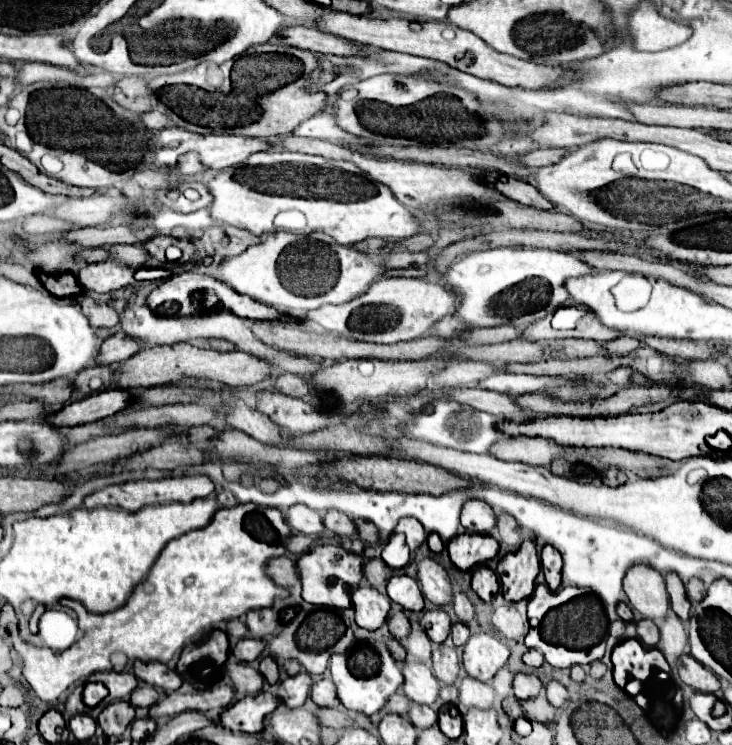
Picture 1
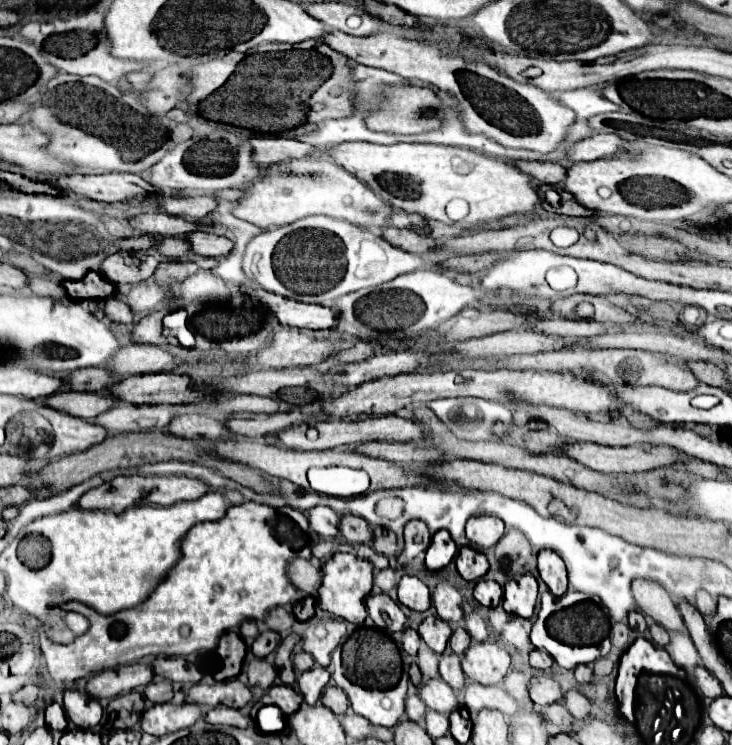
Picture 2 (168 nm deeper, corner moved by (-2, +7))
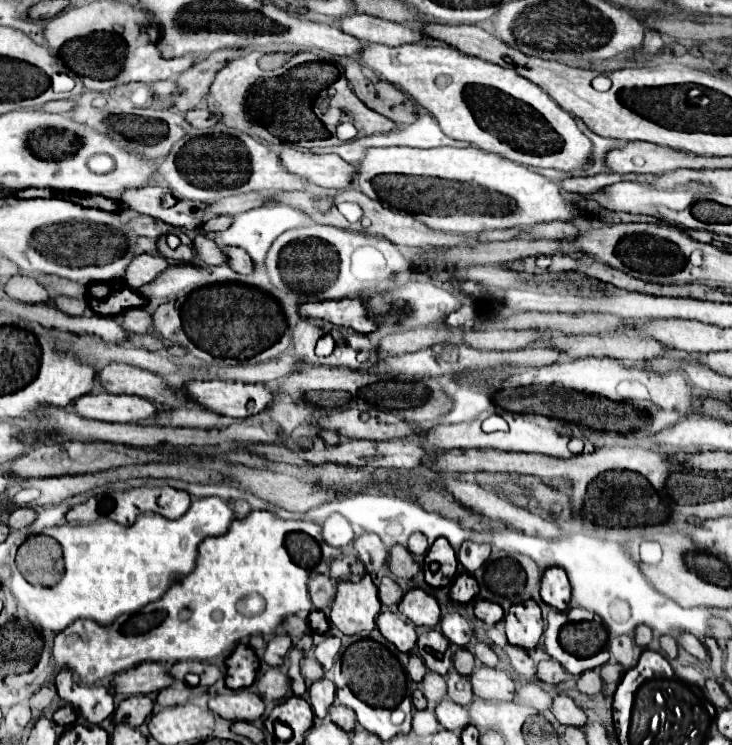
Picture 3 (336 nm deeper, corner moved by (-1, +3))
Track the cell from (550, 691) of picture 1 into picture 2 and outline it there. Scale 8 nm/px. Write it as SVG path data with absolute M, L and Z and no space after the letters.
M570 690L570 692L564 692L564 700L562 704L570 710L570 714L578 720L586 720L590 716L590 700L586 696L582 696L578 690Z

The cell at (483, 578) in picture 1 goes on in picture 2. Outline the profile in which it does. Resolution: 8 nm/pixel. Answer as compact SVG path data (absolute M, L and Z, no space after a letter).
M480 580L474 588L474 598L486 608L496 608L502 600L502 588L492 580Z

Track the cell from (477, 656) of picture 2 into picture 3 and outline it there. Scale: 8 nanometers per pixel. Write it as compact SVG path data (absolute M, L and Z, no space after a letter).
M477 662L469 682L473 686L473 694L485 700L511 700L515 696L515 682L501 668L491 668Z

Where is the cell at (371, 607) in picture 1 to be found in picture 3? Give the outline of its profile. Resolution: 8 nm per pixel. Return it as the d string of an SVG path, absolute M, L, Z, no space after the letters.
M385 610L377 616L377 628L379 632L397 646L397 650L401 652L411 652L417 640L415 628L409 626L405 620L401 620L395 612Z

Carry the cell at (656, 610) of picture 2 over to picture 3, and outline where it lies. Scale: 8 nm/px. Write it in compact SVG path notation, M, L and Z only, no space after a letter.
M681 632L681 634L679 634L679 638L677 638L677 644L679 644L679 646L683 646L683 648L685 648L689 654L693 654L695 658L707 660L707 650L705 650L703 642L701 642L701 640L697 640L693 634L689 634L689 632Z

